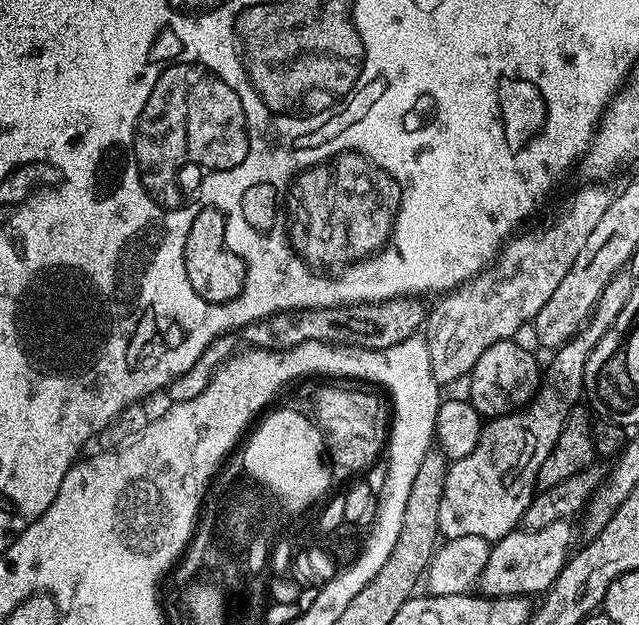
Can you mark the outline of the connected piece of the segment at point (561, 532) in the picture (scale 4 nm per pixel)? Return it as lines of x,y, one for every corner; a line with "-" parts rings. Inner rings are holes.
555,521
543,529
534,531
518,529
507,533
507,537
496,540
490,546
487,565
483,565
479,584
480,594
490,599
502,599
512,595
540,596
548,591
574,550
573,531
575,535
572,522

